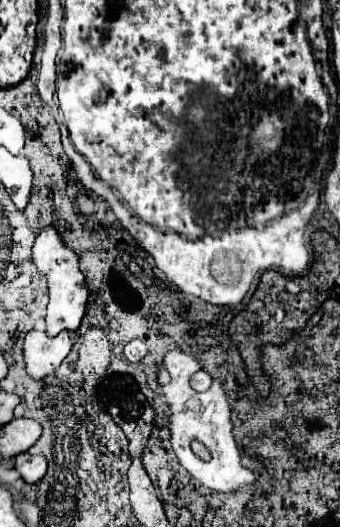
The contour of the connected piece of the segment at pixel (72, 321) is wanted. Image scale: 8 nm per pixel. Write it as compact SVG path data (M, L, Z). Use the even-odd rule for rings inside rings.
M45 226L33 244L33 260L37 268L47 276L47 282L49 282L49 306L47 306L47 316L45 316L47 334L55 336L61 330L75 332L81 324L81 318L85 314L87 300L89 300L85 274L81 274L79 270L79 256L73 250L67 250L63 238L53 226Z

